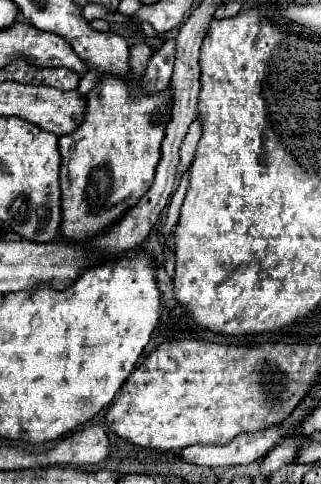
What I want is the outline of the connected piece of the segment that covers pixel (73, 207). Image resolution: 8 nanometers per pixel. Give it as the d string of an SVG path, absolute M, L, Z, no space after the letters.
M144 38L134 40L130 44L130 72L126 78L122 76L102 76L98 84L90 90L90 98L86 98L86 112L82 124L72 132L60 136L60 154L62 154L62 168L60 168L60 186L62 186L62 224L60 232L80 242L82 238L90 238L90 234L98 234L110 226L110 222L118 220L126 208L134 206L138 198L150 188L154 180L154 170L160 162L160 146L166 136L166 126L172 118L172 88L164 88L158 94L142 92L142 76L146 64L154 48L146 44Z

